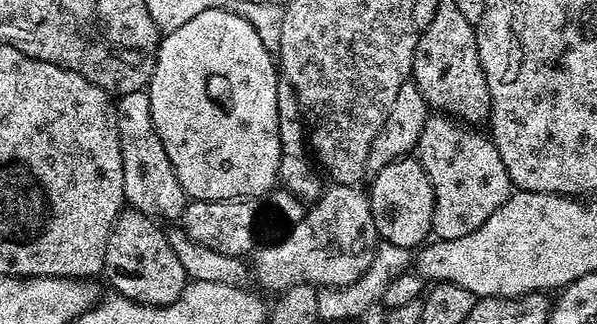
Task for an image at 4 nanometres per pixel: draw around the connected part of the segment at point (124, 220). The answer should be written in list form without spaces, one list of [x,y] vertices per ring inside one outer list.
[[[125,209],[120,212],[120,216],[114,221],[110,229],[110,237],[106,241],[104,250],[103,274],[108,275],[112,282],[111,290],[117,295],[124,295],[128,299],[133,299],[136,303],[144,303],[147,307],[169,307],[183,293],[184,287],[190,282],[186,269],[182,269],[182,264],[178,257],[174,257],[174,249],[170,249],[167,234],[159,231],[157,224],[149,216],[140,211]]]

